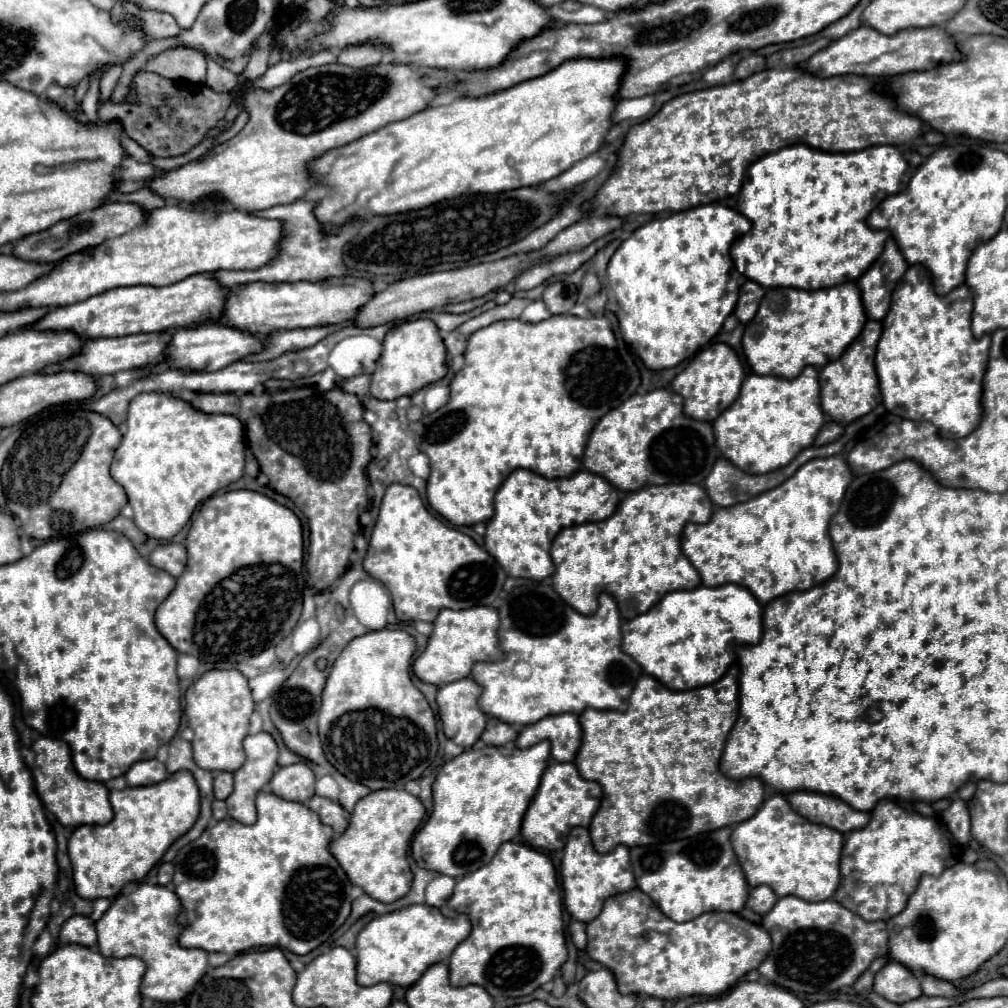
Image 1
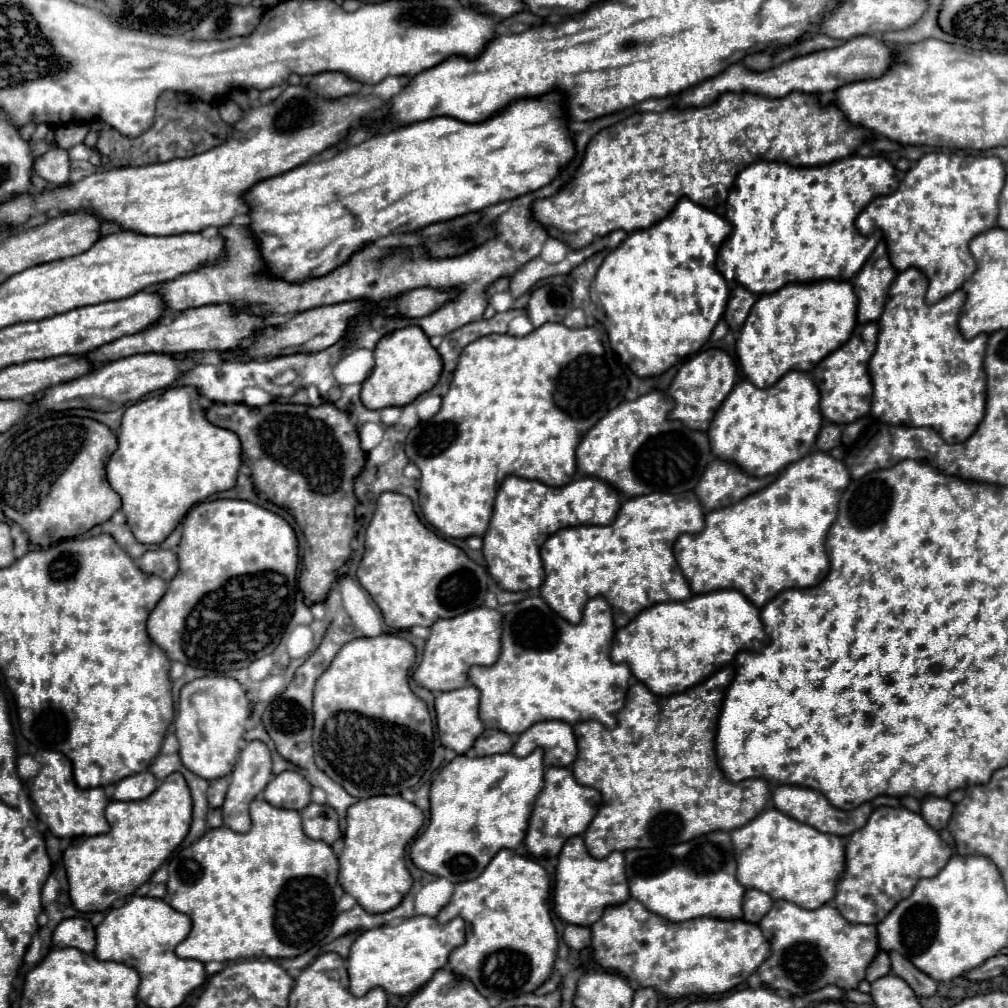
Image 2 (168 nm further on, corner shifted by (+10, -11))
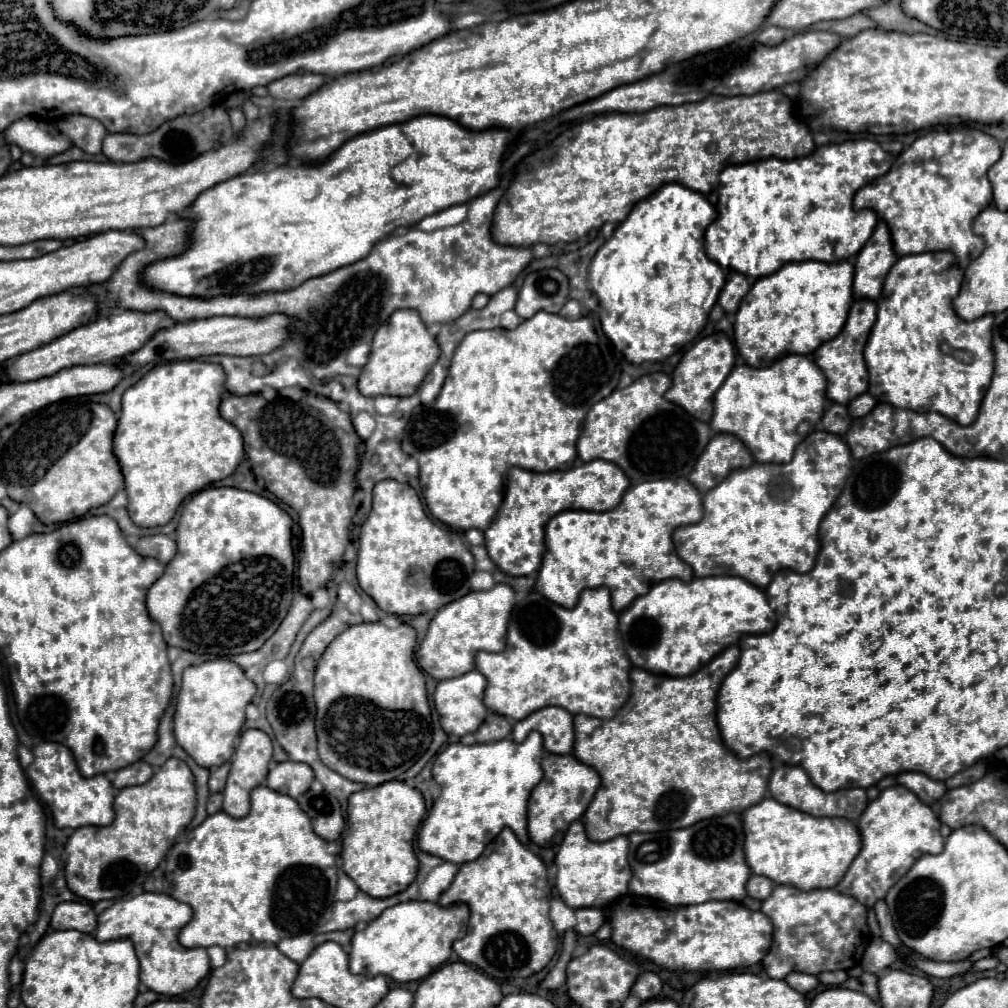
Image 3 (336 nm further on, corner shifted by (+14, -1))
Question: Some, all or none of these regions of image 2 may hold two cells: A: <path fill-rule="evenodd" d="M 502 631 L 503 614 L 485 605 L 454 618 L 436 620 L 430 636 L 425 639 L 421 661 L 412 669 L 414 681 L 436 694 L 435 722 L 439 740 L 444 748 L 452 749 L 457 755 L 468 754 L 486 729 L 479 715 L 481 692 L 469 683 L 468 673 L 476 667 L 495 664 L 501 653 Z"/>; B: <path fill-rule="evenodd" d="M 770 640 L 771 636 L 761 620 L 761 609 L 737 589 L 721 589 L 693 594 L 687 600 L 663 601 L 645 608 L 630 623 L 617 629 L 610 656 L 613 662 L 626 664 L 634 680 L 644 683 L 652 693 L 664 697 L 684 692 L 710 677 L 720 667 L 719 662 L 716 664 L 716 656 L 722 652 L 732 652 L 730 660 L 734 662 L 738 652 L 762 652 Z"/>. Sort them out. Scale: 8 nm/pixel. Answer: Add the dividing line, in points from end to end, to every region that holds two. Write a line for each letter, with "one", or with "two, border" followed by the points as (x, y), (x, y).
A: two, border (469, 684), (452, 689), (436, 694)
B: one

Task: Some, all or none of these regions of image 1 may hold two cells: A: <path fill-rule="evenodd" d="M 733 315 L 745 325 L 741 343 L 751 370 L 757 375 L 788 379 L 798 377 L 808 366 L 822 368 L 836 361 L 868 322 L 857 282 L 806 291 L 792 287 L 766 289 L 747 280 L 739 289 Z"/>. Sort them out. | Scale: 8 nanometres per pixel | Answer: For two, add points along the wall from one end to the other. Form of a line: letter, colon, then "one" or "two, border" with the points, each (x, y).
A: two, border (766, 289), (754, 316), (744, 324)

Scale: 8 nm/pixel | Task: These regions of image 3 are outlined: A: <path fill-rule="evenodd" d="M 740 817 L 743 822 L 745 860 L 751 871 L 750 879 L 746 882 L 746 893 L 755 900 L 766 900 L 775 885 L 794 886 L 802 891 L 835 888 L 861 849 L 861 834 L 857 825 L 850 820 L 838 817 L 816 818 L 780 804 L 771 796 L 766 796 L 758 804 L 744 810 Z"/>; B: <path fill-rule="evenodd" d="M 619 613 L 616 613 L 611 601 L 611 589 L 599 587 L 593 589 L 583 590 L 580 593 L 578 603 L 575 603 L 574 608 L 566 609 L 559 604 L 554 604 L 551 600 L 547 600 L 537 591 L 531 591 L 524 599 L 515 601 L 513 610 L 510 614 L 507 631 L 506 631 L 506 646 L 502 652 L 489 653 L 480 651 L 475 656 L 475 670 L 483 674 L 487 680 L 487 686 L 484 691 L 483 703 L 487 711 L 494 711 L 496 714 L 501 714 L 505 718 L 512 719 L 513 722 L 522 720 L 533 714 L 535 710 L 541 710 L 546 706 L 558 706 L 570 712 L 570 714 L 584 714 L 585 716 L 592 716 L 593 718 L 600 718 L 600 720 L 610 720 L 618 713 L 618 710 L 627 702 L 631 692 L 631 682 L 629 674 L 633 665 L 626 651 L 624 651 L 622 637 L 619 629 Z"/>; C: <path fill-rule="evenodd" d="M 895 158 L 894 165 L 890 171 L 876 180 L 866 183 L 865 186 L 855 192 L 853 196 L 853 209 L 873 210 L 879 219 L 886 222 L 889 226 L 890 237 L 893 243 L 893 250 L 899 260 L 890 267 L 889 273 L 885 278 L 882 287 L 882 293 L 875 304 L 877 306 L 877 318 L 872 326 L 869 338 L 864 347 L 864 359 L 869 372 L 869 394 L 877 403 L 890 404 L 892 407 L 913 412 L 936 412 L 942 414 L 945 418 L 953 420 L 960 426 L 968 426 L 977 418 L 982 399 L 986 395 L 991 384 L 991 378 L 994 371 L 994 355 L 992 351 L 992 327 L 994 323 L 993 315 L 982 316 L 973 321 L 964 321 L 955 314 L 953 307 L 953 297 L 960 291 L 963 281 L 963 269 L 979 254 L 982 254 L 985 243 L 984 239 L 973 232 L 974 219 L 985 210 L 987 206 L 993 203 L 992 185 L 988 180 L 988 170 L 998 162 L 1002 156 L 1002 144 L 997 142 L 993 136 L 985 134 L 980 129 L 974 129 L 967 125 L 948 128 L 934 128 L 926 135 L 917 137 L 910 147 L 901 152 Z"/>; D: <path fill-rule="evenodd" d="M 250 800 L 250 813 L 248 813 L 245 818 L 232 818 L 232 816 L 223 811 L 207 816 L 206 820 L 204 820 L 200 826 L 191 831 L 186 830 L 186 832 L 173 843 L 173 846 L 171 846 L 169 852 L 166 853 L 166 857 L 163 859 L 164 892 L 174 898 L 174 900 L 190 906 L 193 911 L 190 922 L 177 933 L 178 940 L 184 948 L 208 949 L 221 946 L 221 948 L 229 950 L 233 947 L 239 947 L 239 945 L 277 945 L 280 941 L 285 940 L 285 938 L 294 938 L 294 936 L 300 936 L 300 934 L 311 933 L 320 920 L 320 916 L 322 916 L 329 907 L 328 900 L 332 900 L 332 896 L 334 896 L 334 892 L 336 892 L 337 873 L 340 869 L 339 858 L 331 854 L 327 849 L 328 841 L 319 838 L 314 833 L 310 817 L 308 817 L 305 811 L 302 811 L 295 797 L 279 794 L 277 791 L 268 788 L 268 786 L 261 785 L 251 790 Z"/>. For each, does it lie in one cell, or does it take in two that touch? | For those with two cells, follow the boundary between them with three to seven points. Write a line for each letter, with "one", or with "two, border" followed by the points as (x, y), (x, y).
A: two, border (751, 873), (765, 875), (775, 884)
B: one
C: two, border (899, 257), (923, 251), (948, 251), (954, 257), (954, 263), (962, 269)
D: one

